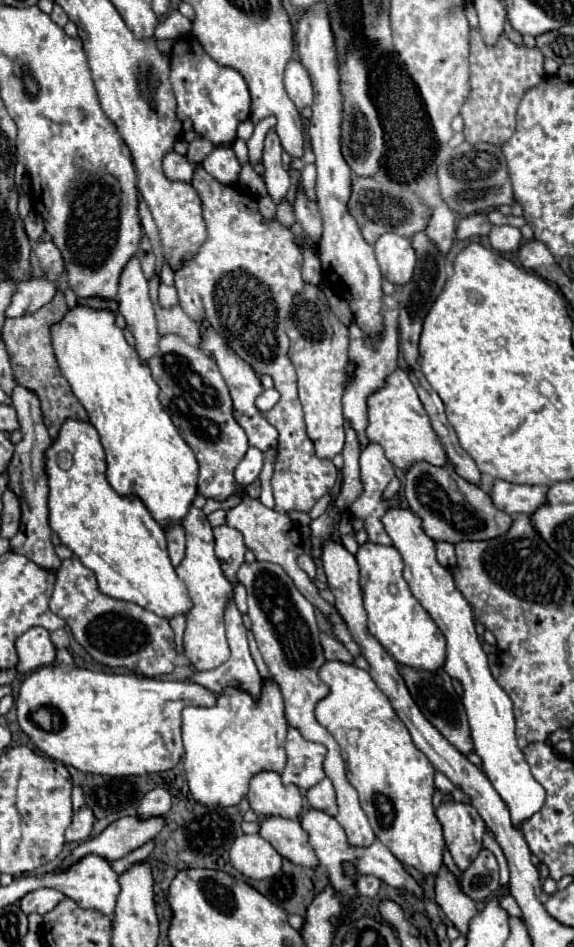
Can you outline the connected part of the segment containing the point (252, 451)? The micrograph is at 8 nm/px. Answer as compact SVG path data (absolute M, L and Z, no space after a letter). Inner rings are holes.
M251 446L247 450L247 454L243 456L243 460L235 468L235 480L237 480L237 484L249 486L259 476L261 466L263 466L263 452Z

